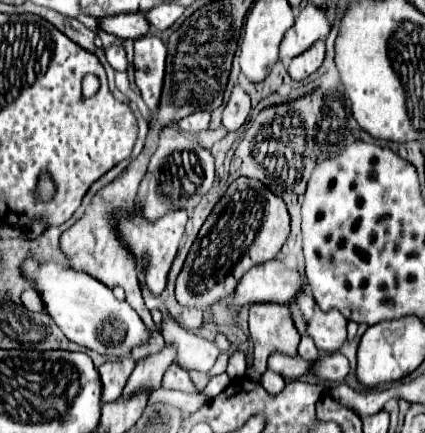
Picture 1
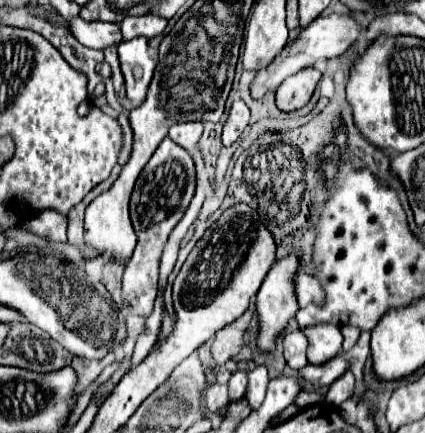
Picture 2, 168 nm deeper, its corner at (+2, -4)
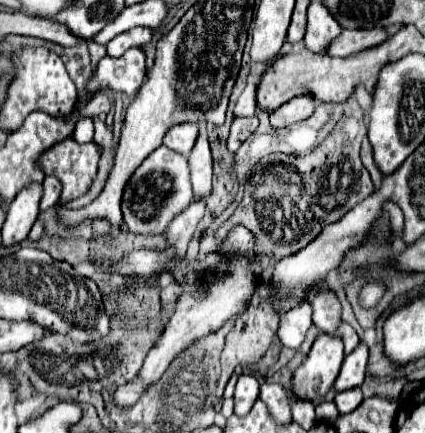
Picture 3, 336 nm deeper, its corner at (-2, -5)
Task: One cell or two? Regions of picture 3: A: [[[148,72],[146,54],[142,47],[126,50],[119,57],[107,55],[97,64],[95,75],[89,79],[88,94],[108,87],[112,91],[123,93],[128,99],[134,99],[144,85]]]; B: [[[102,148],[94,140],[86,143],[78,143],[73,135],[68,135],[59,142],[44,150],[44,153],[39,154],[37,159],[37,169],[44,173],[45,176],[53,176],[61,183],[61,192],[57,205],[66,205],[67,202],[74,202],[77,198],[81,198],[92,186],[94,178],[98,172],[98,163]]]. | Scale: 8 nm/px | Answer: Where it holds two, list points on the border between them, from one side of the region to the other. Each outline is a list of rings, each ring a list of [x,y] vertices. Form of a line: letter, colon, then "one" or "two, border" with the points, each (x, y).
A: one
B: one

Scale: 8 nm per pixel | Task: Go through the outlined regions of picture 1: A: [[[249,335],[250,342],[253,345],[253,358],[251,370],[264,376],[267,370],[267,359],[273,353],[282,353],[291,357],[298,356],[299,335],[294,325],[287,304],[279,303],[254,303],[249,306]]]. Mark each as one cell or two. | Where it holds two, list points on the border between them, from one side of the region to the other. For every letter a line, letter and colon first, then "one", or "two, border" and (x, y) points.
A: one

